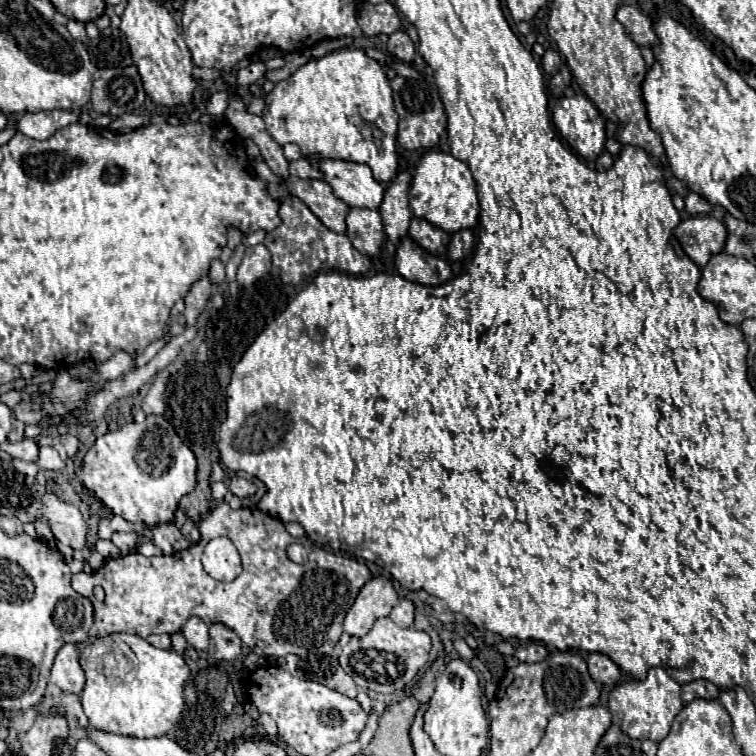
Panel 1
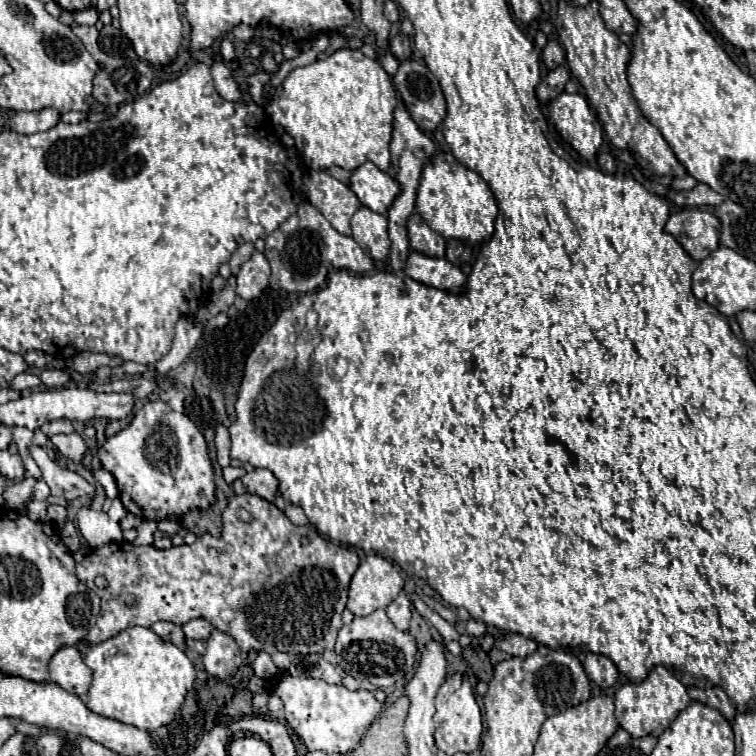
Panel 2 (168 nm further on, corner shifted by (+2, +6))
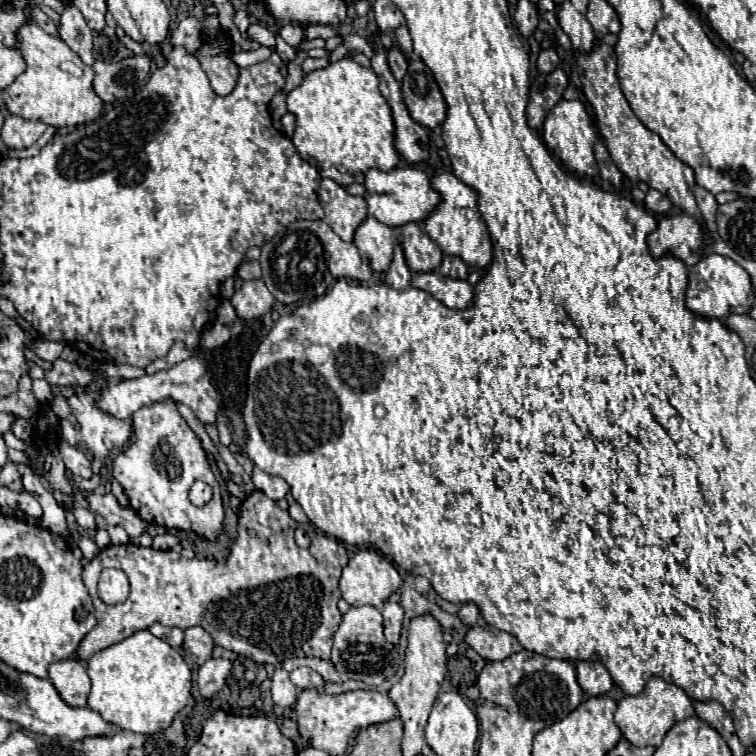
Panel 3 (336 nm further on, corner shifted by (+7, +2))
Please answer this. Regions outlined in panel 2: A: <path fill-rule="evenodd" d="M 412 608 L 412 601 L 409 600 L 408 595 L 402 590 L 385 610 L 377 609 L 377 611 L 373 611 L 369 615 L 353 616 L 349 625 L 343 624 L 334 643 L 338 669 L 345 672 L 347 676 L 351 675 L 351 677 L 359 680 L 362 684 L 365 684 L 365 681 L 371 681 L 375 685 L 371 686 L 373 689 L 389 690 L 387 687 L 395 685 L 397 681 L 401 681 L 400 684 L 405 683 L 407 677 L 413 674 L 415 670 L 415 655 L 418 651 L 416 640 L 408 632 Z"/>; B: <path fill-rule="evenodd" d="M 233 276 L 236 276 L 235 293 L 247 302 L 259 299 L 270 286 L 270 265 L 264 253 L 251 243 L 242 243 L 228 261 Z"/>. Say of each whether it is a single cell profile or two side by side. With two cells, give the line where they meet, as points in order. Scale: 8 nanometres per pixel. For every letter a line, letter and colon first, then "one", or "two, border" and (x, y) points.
A: two, border (384, 610), (397, 628), (407, 632)
B: two, border (255, 249), (240, 267), (237, 275)

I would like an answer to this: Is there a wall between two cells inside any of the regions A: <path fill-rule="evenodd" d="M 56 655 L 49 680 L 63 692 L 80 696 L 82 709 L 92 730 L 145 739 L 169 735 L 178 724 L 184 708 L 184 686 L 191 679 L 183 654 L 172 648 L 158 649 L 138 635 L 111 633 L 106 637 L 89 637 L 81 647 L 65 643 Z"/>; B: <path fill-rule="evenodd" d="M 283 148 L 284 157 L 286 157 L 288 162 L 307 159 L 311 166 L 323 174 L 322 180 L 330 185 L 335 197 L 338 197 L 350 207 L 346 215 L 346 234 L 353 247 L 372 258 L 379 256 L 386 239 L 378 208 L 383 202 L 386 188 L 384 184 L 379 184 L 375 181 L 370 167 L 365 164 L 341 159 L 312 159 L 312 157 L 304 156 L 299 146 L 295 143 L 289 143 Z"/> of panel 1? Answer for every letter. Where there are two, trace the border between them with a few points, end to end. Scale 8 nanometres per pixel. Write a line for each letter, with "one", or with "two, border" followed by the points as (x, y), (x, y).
A: two, border (79, 647), (79, 665), (85, 676), (79, 695)
B: two, border (350, 208), (356, 206), (377, 209)

